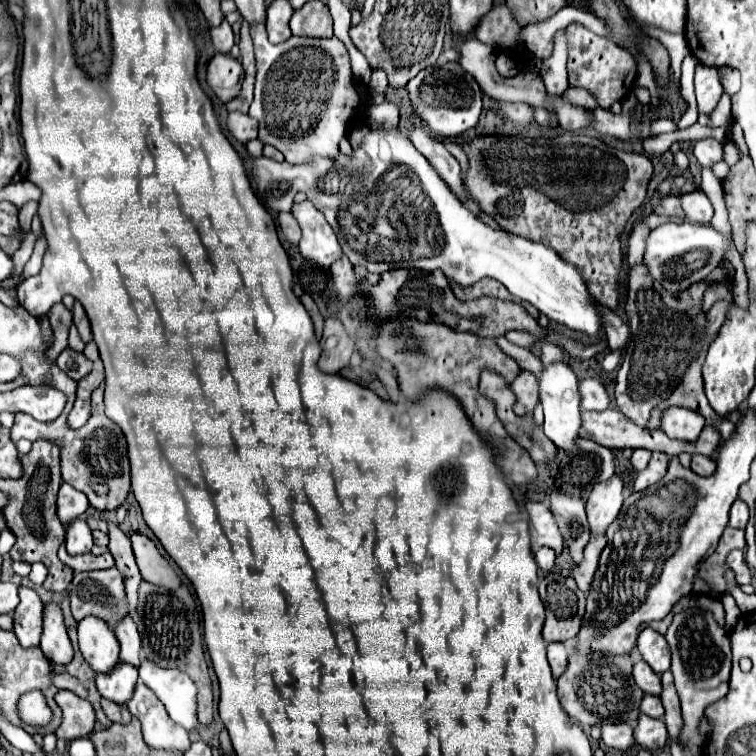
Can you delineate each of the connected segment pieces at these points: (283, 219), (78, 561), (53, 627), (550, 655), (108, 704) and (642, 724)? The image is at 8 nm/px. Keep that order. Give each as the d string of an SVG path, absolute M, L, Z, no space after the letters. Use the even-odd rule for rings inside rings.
M279 213L279 227L281 227L281 231L283 231L283 235L287 237L289 243L293 243L293 245L299 243L299 239L301 239L301 229L299 229L299 225L297 225L297 221L293 219L291 213Z
M63 543L58 550L58 557L65 565L69 565L73 571L95 571L95 569L109 569L115 565L111 553L103 553L103 555L77 555L71 557L67 555L65 544Z
M55 603L45 605L41 651L53 665L59 665L59 667L69 665L73 659L73 647L63 623L63 613Z
M549 643L547 645L547 659L553 671L553 677L561 677L561 673L567 669L567 645L565 643Z
M101 699L101 705L103 705L103 711L105 715L113 721L113 723L121 723L121 725L127 725L131 721L131 713L125 705L117 705L113 701L107 701L107 699Z
M639 715L633 735L635 735L637 745L649 751L657 751L667 745L667 729L665 729L663 719L651 719L647 715Z

